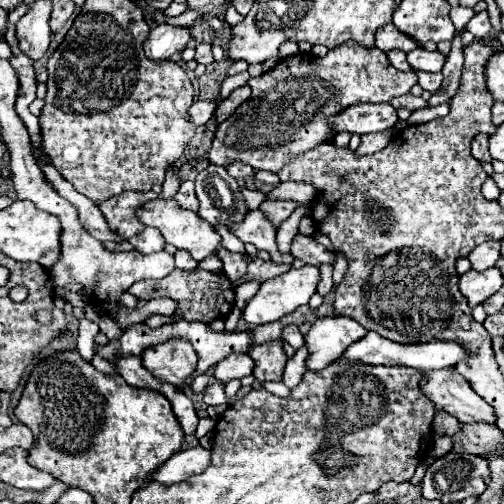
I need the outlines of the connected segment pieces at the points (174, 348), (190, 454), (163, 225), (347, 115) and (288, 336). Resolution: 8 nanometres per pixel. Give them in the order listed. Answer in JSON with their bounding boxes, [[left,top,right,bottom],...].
[[142,338,196,392],[150,446,210,486],[136,198,220,262],[332,102,398,134],[282,326,304,348]]

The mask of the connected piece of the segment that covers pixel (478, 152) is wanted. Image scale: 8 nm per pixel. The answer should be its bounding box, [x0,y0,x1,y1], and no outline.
[472,134,490,162]

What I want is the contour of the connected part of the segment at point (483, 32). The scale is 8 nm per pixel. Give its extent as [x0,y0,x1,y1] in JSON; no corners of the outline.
[466,12,492,40]

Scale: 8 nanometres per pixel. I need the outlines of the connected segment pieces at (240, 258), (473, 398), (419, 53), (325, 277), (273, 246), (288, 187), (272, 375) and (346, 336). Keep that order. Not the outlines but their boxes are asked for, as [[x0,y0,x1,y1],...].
[[218,246,249,286],[420,368,496,422],[408,48,444,72],[316,264,334,296],[230,210,294,262],[270,182,316,204],[250,340,286,382],[306,316,366,370]]

